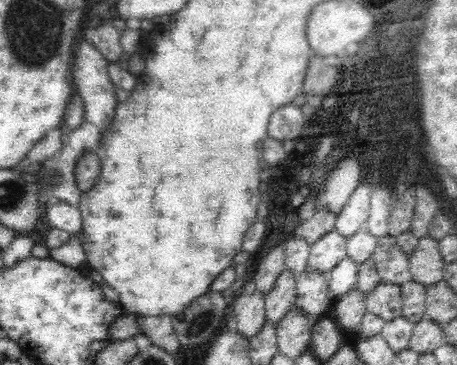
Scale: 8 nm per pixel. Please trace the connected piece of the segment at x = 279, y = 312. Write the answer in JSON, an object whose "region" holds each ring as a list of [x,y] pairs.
{"region":[[[285,268],[269,294],[265,295],[266,322],[277,326],[279,320],[296,306],[296,280],[293,273]]]}

